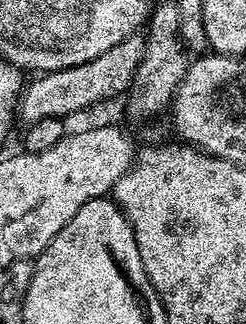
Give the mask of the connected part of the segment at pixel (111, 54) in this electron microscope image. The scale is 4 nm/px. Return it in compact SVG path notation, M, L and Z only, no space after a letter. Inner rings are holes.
M140 34L127 36L118 46L110 46L106 54L98 54L85 64L67 68L61 72L45 72L25 83L18 105L18 116L25 125L37 124L47 116L69 118L83 108L92 108L99 100L108 100L119 92L128 92L132 86L132 76L144 57L145 37Z

